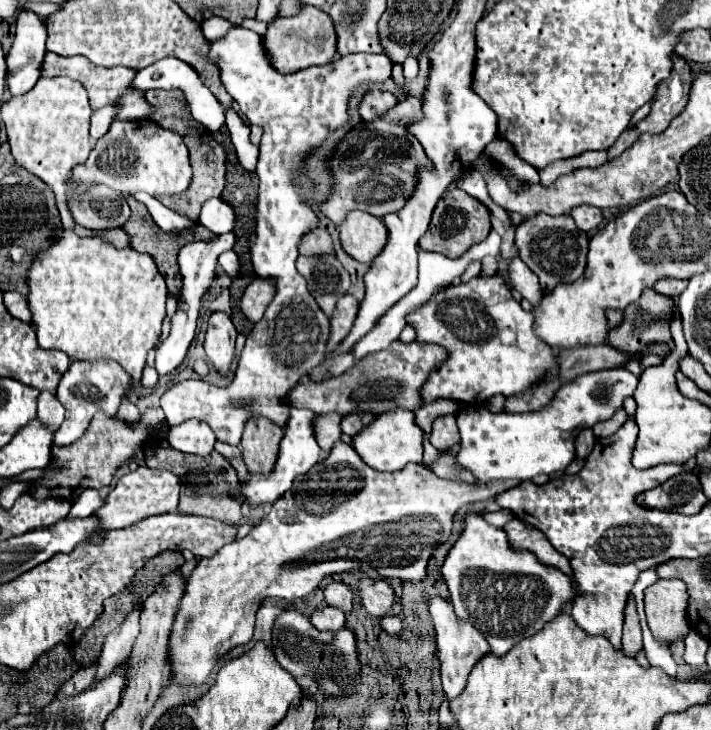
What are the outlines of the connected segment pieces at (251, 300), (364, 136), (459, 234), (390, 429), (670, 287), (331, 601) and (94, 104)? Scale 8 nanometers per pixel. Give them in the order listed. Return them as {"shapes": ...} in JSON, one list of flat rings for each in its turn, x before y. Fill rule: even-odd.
{"shapes":[[[257,278,253,280,243,298,241,298,241,310,251,322,259,322,263,318,263,312,267,304,275,296,275,282,271,278]],[[405,98,399,106,395,106,395,110,391,110,391,114,387,114,387,118,377,118,375,122,363,122,357,126,357,130,347,134,347,138,339,146,335,160,331,162,331,172,335,176,335,190,329,196,329,200,321,206,321,212,327,218,331,218,335,224,341,224,345,220,345,216,355,208,369,212,377,218,383,218,385,214,393,214,407,204,407,200,413,196,417,182,419,182,419,166,431,168,431,164,433,164,427,158,419,140,407,130,407,124,405,124,405,122,417,122,419,118,423,118,421,100]],[[453,188,453,190,447,190,441,196,441,200,437,202,430,227,423,234,423,238,419,240,419,246,423,250,439,252,439,254,445,254,449,258,461,258,471,246,483,242,489,236,489,232,491,232,491,212,477,198,469,196,467,192,463,192,459,188]],[[393,408,375,418,373,424,363,428,359,438,353,438,353,448,361,454,361,458,375,470,395,472,401,470,407,462,421,462,423,458,423,438,425,432,415,424,415,414,403,408]],[[665,278,665,280,659,280,655,284,655,292,659,294,665,294,665,296,671,296,671,298,677,298,683,290,687,288,687,280,673,280,673,278]],[[331,582,325,588,325,602,329,606,335,606,335,608,343,610,345,614,349,614,351,612,351,606,353,606,353,592,343,582]],[[47,52,45,60,43,60,43,66,41,66,41,78,67,76,67,78,73,78,73,80,81,82,89,92,91,108,95,112,105,108,105,106,115,106,117,108,115,120,145,120,155,112,155,108,147,102,145,94,141,90,133,88,135,74,137,74,137,70,133,70,133,68,125,68,125,66,101,68,101,66,95,66,93,62,89,62,83,56,59,56,55,52]]]}

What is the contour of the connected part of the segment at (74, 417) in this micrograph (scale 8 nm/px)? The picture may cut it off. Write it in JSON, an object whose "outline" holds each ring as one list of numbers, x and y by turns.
{"outline":[[101,358,99,362,87,362,87,360,71,362,67,374,63,374,57,388,57,400,65,406,67,412,65,412,65,422,53,436,53,446,69,446,75,440,79,440,87,430,91,418,99,410,107,412,109,416,115,416,123,398,129,396,131,390,133,384,127,372,117,362,111,362,109,358]]}

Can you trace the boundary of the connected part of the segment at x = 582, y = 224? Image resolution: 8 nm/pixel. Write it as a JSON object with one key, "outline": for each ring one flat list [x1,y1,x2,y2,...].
{"outline":[[575,206,571,210,571,218,575,220,577,228,589,232,589,230,593,230,593,228,597,228,601,224,603,214,601,214,599,208,593,208,593,206]]}

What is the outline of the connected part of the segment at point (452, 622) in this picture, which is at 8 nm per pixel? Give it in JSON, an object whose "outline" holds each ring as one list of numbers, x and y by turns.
{"outline":[[433,596,429,602,429,614,433,618,435,632,437,632,437,650,439,650,439,662,441,662,443,690,445,690,447,698,453,700,465,688,465,682,467,682,471,668,475,666,475,662,481,656,485,656,489,652,489,646,475,626,471,626,469,622,457,622,457,618,453,614,453,606,449,600]]}

